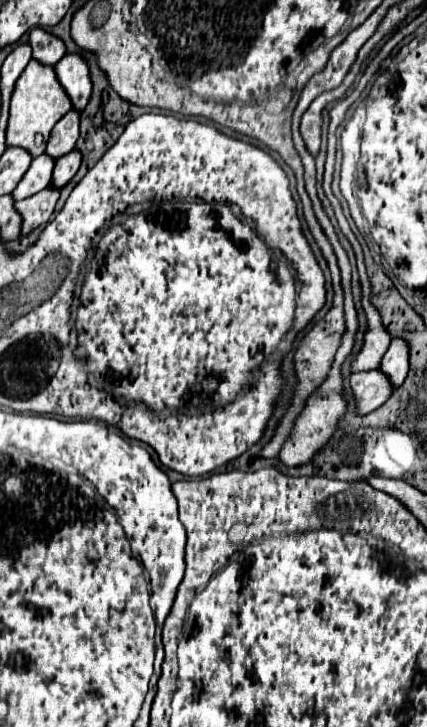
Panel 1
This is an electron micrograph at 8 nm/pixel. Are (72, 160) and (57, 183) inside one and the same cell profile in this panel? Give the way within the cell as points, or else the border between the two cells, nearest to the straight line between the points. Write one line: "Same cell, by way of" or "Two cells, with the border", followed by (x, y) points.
Same cell, by way of (64, 168)

